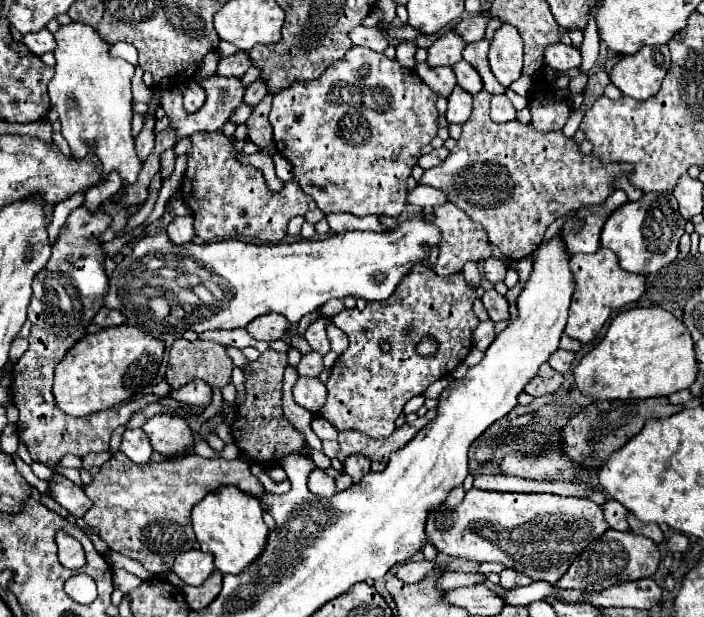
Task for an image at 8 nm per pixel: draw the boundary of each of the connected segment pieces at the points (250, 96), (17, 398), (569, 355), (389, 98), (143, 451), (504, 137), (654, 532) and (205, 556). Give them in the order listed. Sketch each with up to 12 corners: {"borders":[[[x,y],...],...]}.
{"borders":[[[262,79],[246,89],[244,103],[254,107],[264,99]],[[74,209],[32,283],[30,347],[10,395],[32,461],[108,451],[146,403],[64,415],[54,367],[104,305],[96,237],[112,217]],[[558,351],[548,359],[554,371],[568,373],[574,353]],[[354,45],[272,101],[322,213],[390,215],[436,93]],[[126,429],[120,451],[132,463],[148,463],[150,441],[142,429]],[[488,91],[424,171],[506,257],[528,257],[632,163],[494,123]],[[628,513],[632,533],[652,539],[664,541],[664,533],[656,523],[640,523]],[[200,549],[176,557],[172,571],[186,585],[202,585],[214,557]]]}

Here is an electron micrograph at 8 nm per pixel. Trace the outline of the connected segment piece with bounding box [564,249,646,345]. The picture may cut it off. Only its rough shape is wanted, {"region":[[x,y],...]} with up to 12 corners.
{"region":[[616,253],[574,255],[564,333],[586,345],[612,313],[640,299],[644,275]]}

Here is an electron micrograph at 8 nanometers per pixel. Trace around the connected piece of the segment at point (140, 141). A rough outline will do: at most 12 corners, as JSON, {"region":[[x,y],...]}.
{"region":[[154,117],[136,137],[136,155],[142,163],[154,149]]}

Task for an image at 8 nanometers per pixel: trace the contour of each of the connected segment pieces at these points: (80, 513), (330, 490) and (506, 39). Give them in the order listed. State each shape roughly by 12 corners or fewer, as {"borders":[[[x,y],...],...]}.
{"borders":[[[56,475],[52,497],[74,517],[92,507],[84,489]],[[312,469],[308,487],[320,497],[336,495],[334,477]],[[502,25],[490,43],[490,69],[510,87],[522,75],[522,39]]]}

